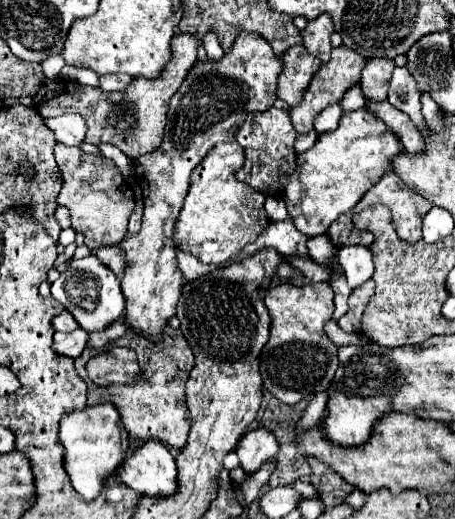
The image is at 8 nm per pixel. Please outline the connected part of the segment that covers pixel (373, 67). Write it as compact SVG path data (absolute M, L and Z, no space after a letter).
M373 58L367 62L359 82L367 102L381 102L387 98L393 68L395 64L389 58Z

